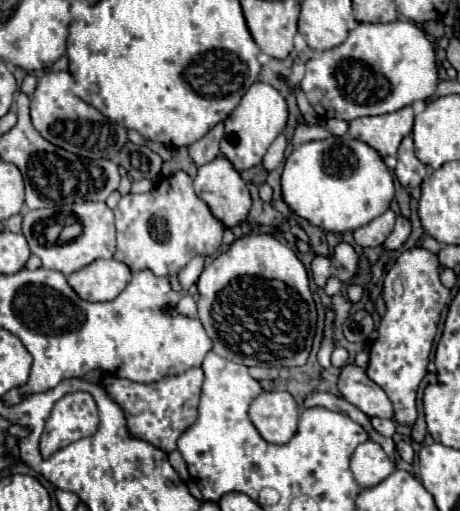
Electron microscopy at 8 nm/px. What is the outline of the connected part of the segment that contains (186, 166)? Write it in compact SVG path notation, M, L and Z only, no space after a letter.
M178 148L176 152L174 152L174 158L170 160L170 162L164 162L164 166L162 166L162 174L164 176L172 176L172 174L176 174L178 170L184 170L188 176L196 176L196 166L194 166L194 162L192 162L192 158L188 156L188 150L186 148Z

